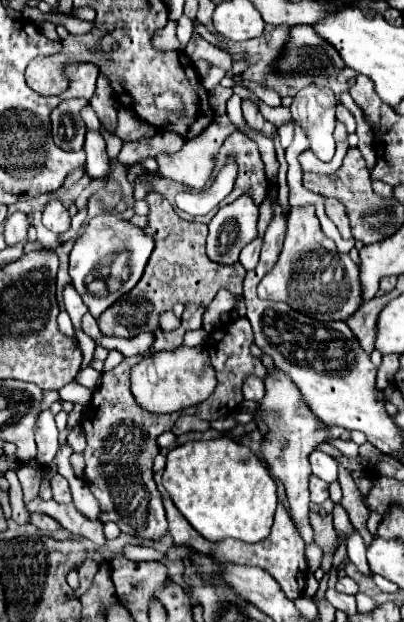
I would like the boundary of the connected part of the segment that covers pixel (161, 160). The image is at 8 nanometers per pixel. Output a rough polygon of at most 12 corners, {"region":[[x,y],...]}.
{"region":[[214,117],[178,153],[160,153],[158,173],[202,189],[214,171],[216,151],[236,131]]}

